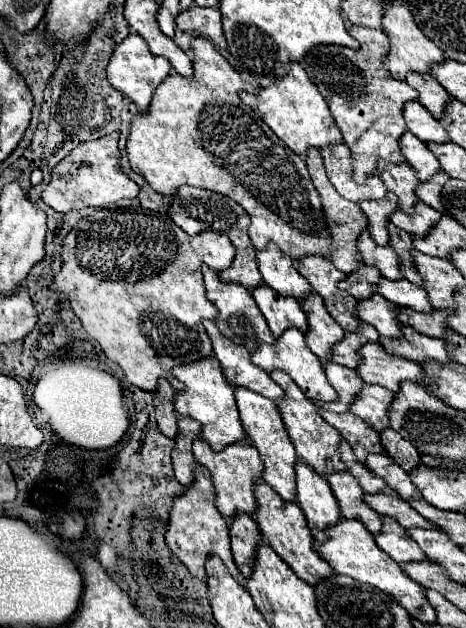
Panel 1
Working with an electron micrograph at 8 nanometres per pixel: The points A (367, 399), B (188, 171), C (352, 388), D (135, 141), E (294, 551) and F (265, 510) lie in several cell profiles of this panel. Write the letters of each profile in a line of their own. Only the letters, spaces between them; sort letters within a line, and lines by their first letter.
A
B D
C
E F

